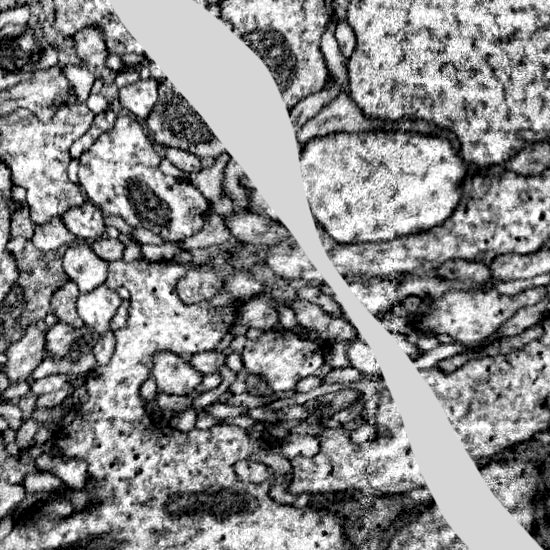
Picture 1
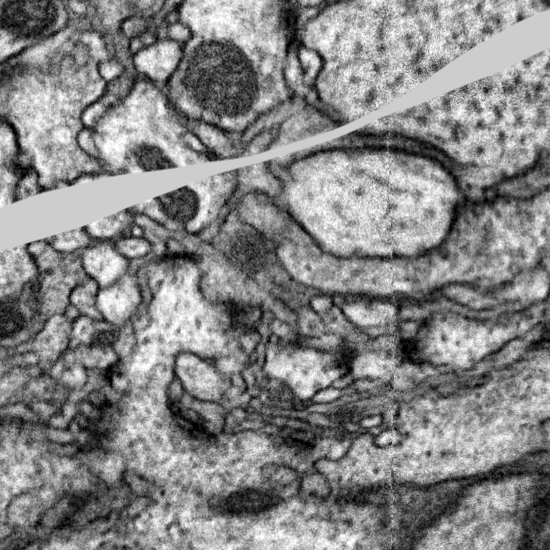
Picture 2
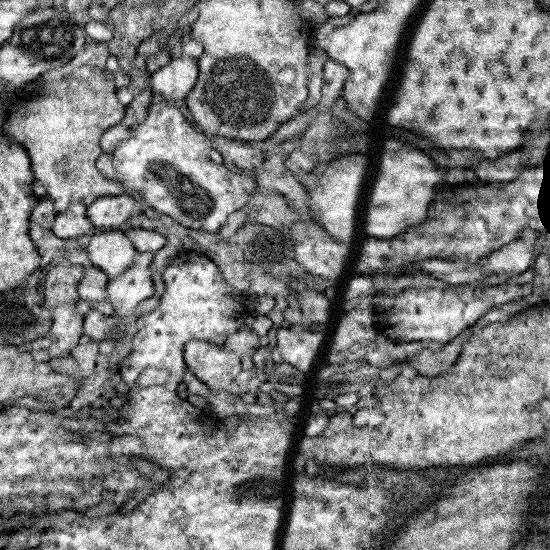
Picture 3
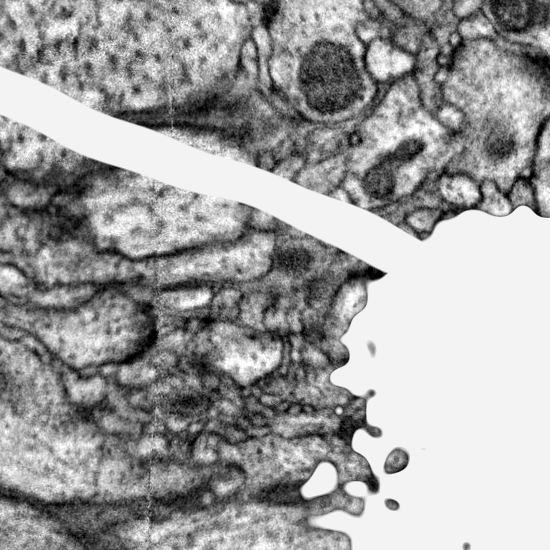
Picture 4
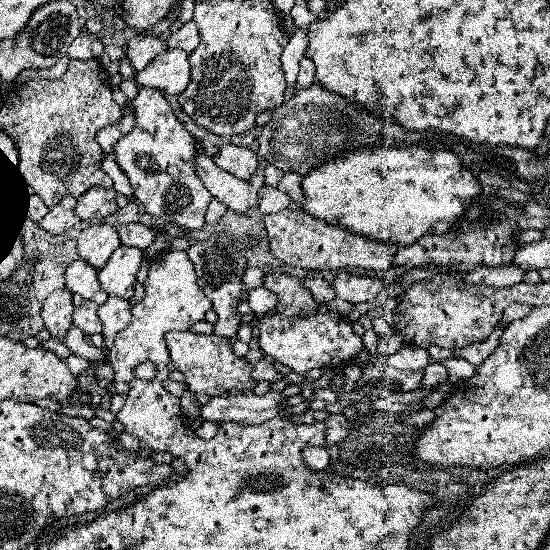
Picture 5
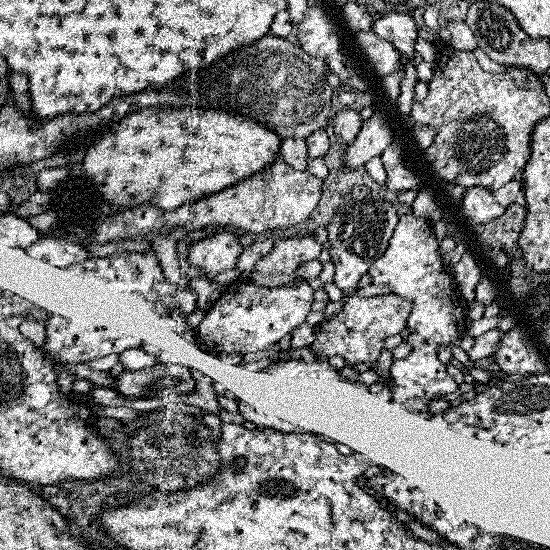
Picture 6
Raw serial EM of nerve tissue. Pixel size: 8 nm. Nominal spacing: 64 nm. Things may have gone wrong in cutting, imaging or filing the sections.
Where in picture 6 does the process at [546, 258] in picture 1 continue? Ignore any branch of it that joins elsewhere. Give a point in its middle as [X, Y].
[10, 232]

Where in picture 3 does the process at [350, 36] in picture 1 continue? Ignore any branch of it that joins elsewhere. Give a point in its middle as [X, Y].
[335, 75]

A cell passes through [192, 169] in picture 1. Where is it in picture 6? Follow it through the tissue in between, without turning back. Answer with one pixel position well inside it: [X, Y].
[347, 125]

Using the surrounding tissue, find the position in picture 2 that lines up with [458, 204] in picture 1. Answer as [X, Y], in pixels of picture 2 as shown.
[451, 226]

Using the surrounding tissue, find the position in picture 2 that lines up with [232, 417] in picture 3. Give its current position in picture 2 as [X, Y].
[224, 432]

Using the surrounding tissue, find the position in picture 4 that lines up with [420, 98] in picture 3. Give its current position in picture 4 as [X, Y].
[116, 84]

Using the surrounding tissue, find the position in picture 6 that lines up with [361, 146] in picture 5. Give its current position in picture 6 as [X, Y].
[219, 104]

